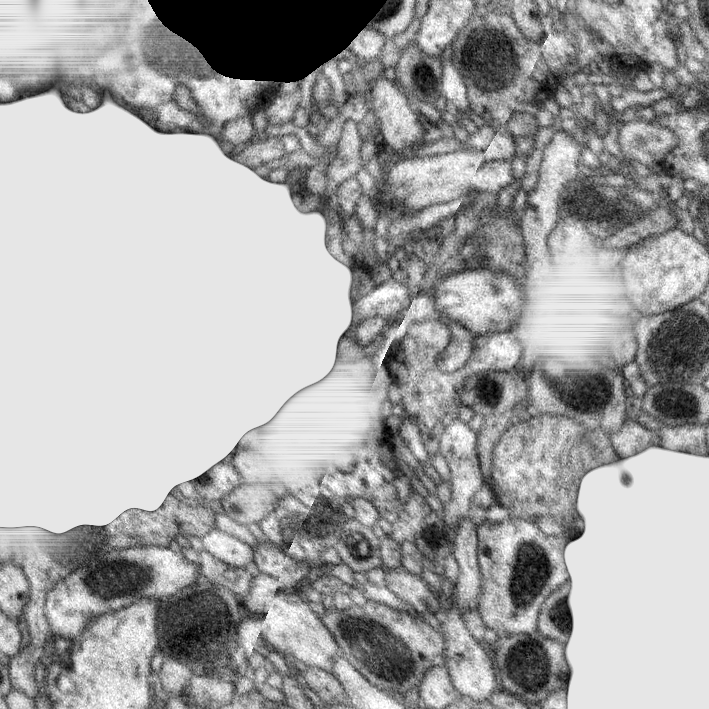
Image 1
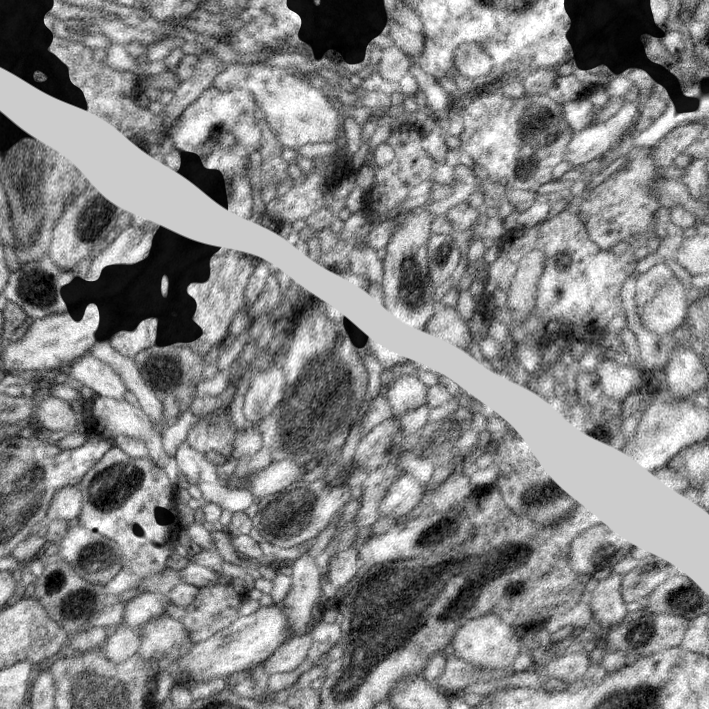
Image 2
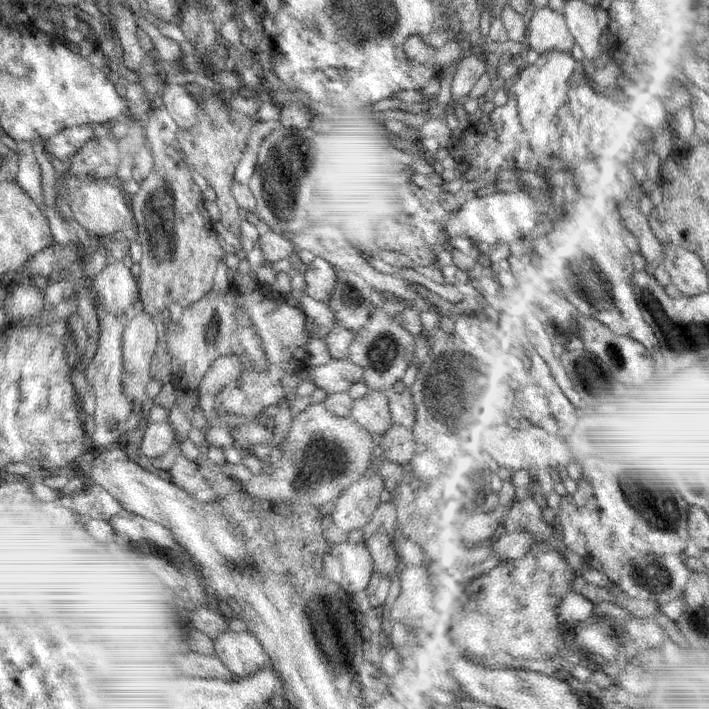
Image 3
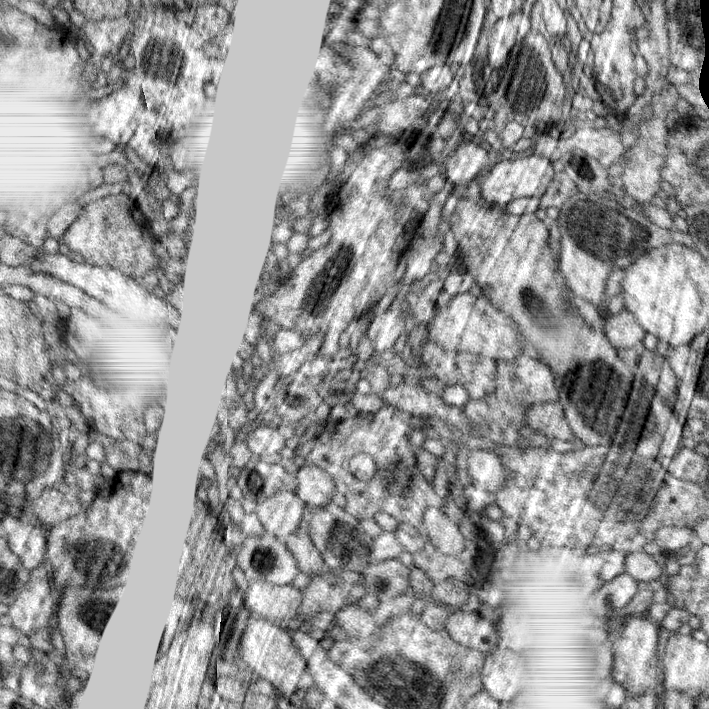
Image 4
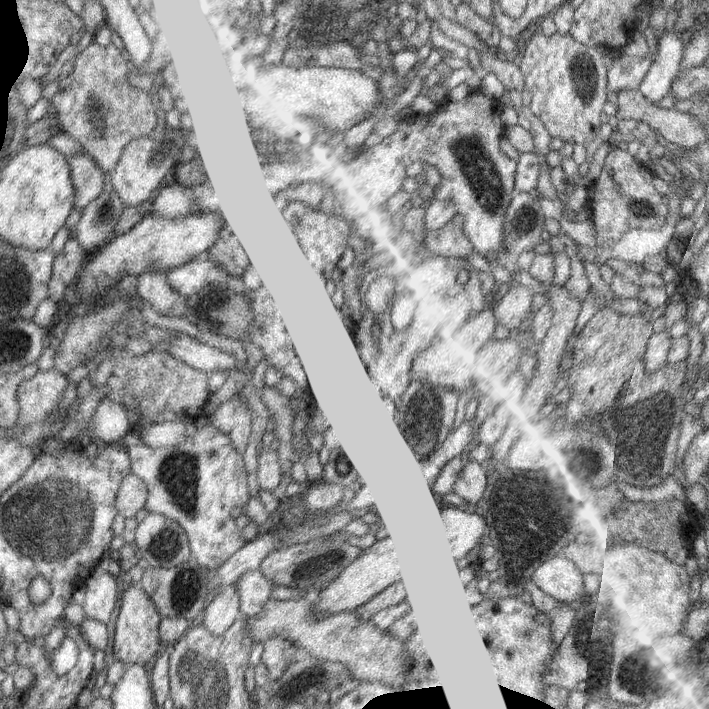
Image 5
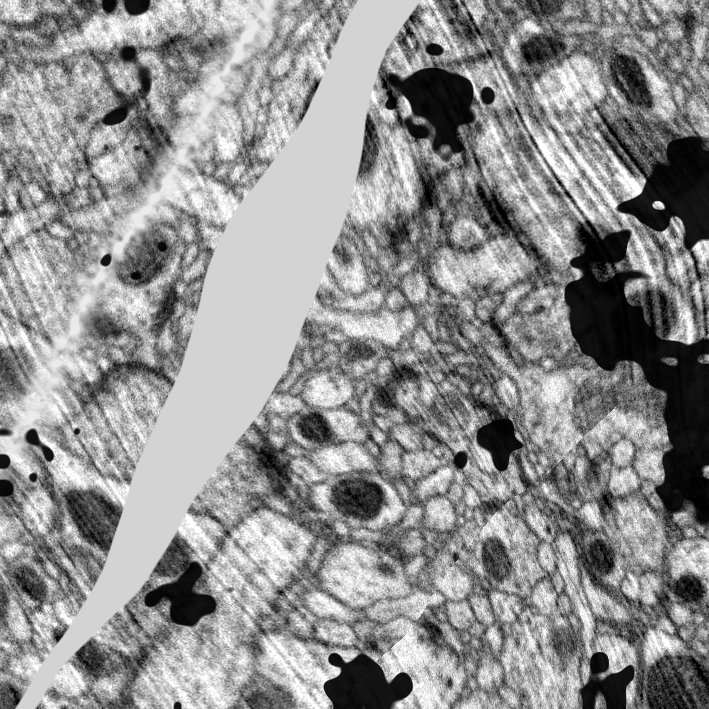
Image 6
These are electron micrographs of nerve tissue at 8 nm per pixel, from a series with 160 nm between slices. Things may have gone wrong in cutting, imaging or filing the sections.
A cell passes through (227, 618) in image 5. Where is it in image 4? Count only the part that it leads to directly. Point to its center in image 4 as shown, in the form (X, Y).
(505, 675)

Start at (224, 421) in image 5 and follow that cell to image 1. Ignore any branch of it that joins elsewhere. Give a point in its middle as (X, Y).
(466, 591)

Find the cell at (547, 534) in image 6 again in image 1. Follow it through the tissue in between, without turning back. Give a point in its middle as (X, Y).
(411, 589)

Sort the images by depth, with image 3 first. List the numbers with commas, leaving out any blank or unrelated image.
3, 2, 5, 1, 4, 6

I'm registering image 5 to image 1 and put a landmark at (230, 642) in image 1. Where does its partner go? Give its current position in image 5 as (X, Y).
(510, 523)

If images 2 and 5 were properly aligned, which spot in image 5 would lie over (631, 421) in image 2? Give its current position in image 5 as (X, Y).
(680, 395)

